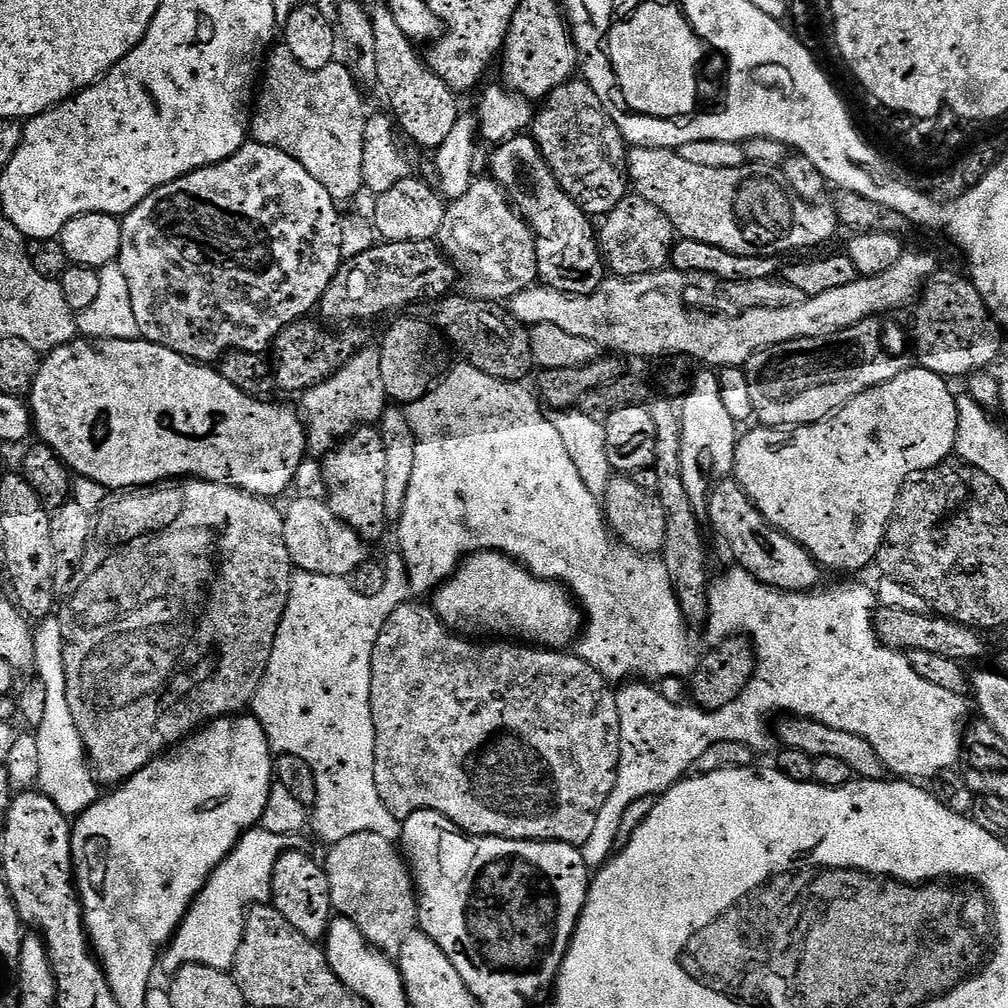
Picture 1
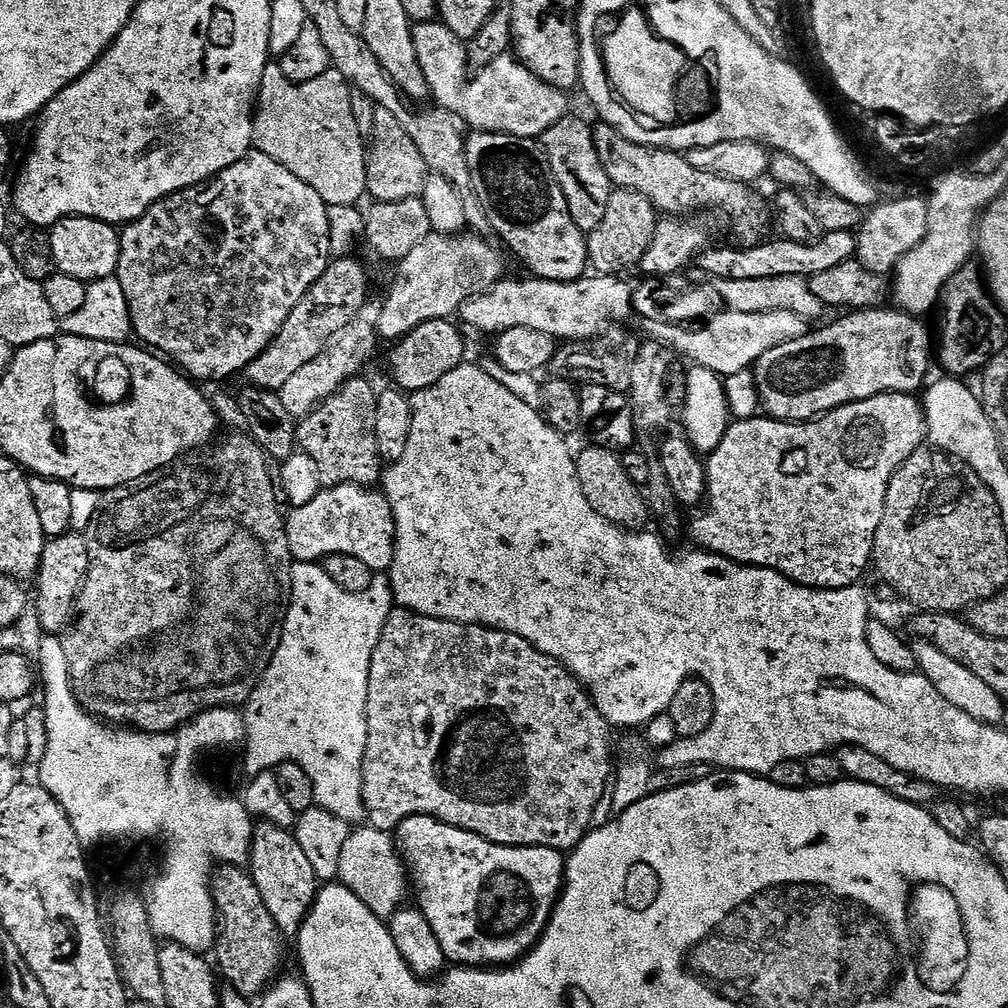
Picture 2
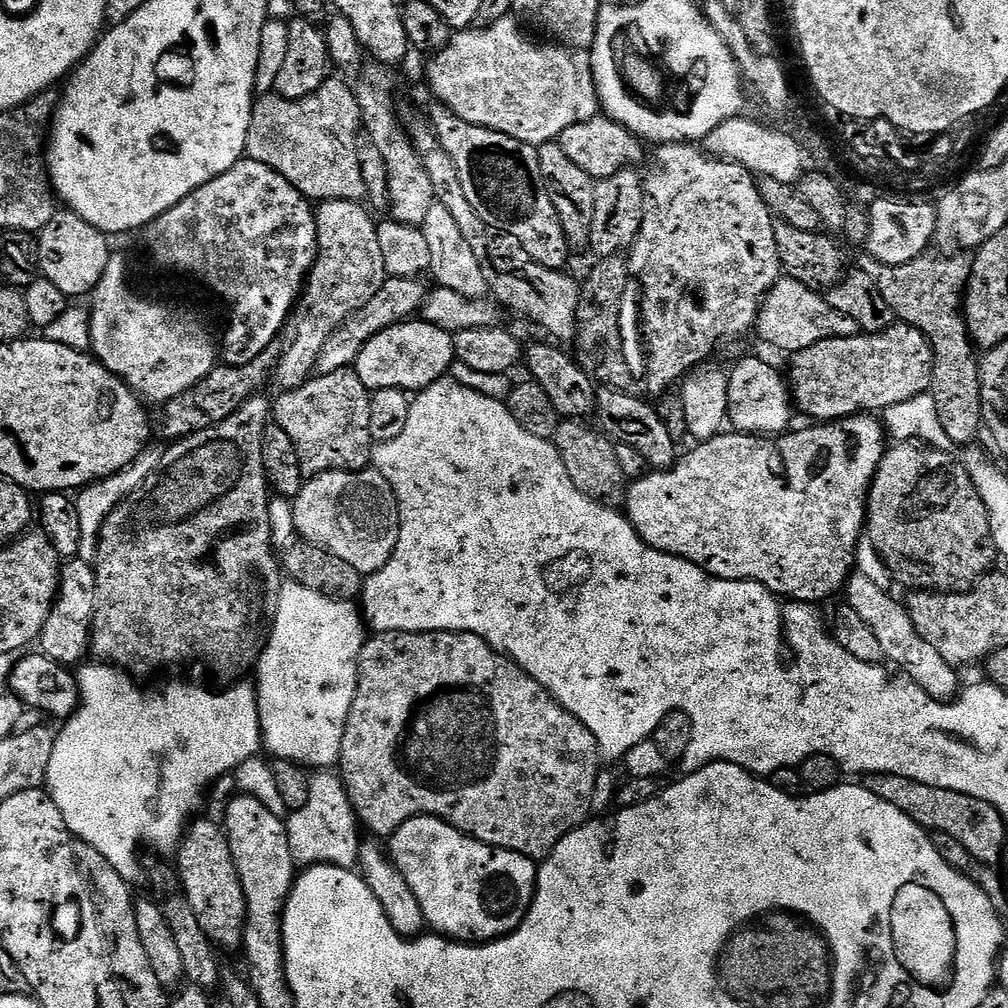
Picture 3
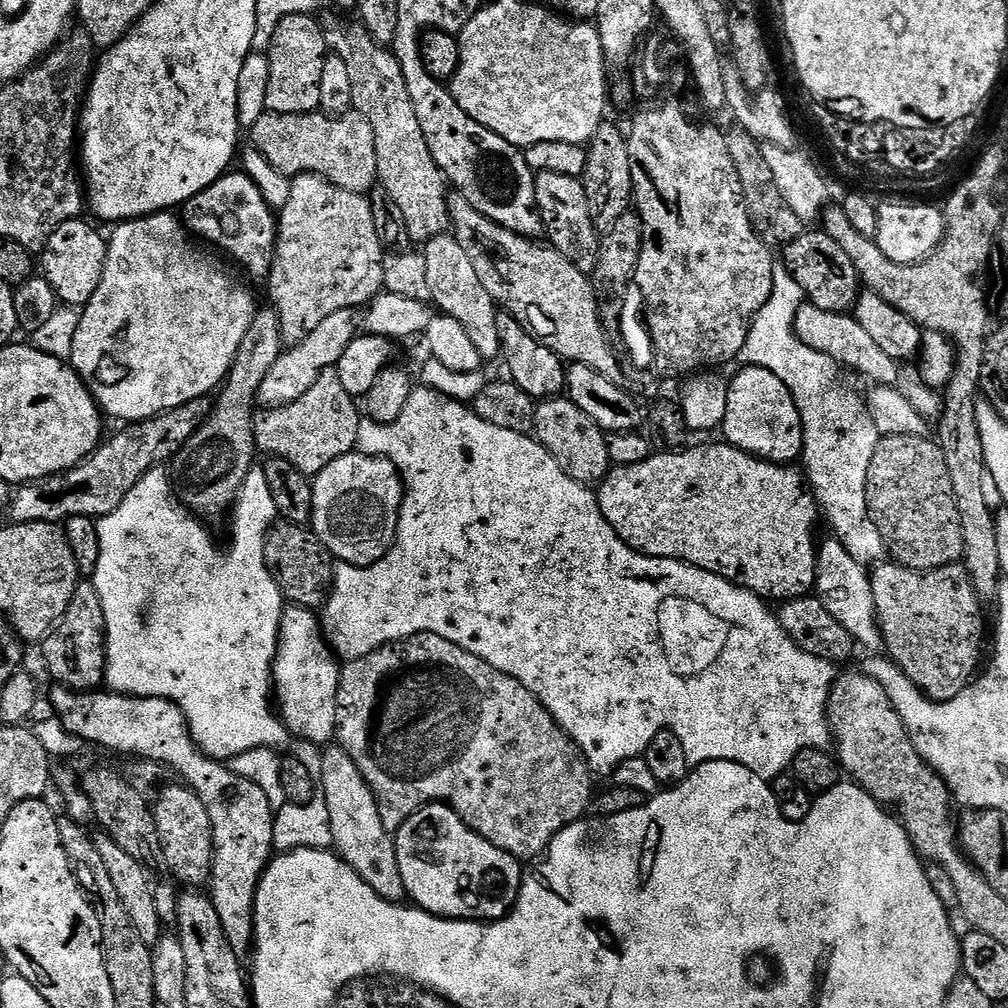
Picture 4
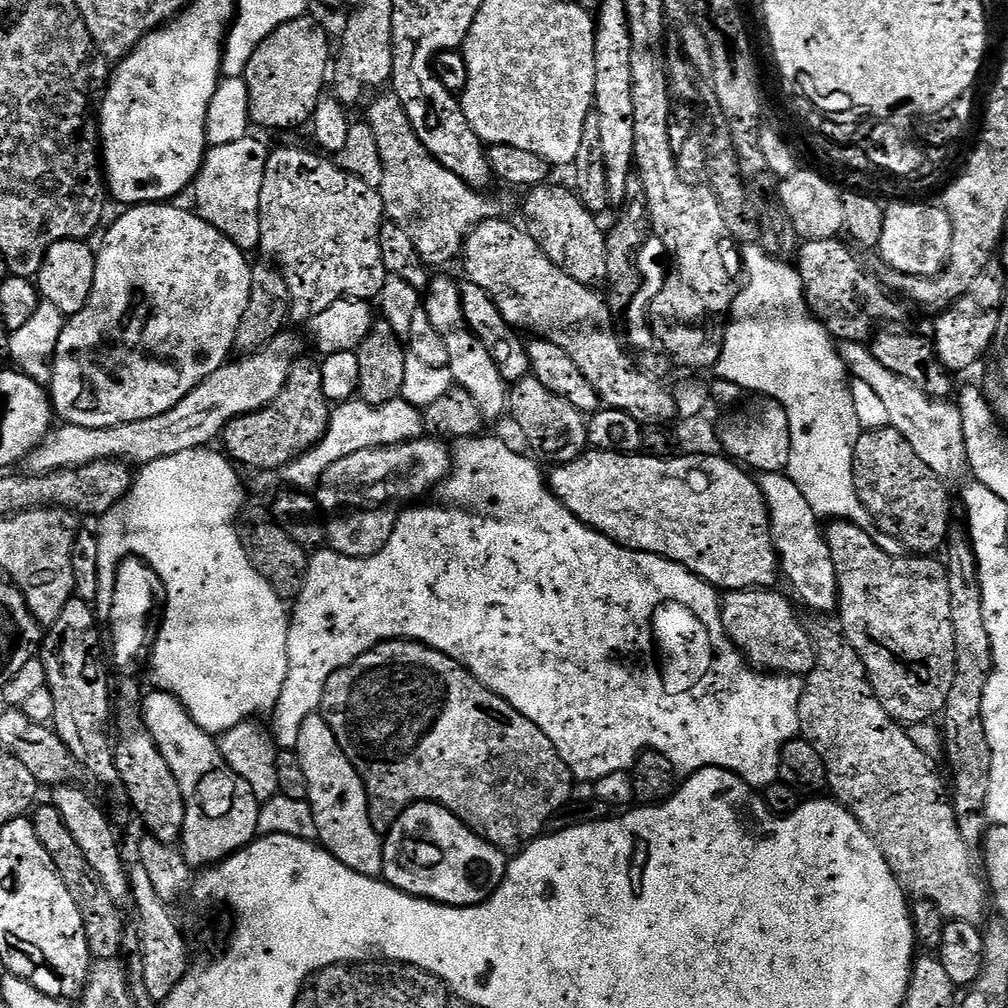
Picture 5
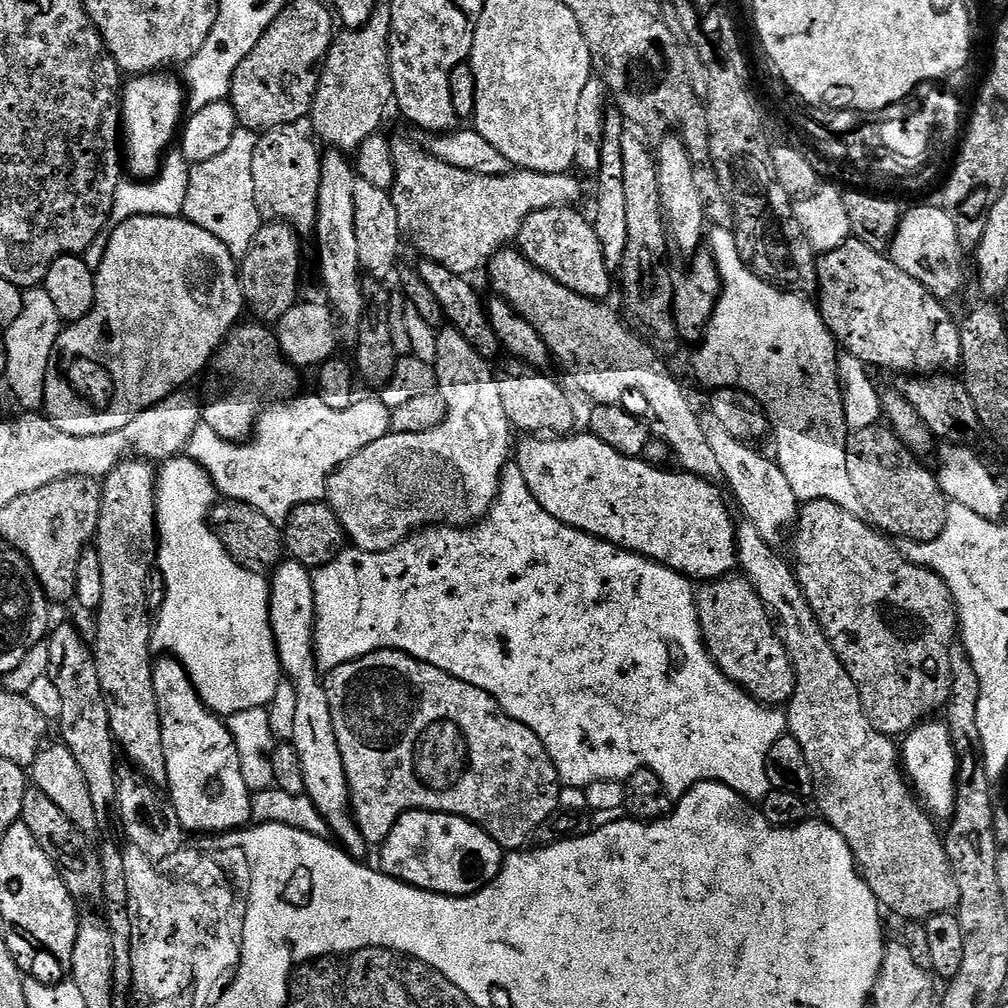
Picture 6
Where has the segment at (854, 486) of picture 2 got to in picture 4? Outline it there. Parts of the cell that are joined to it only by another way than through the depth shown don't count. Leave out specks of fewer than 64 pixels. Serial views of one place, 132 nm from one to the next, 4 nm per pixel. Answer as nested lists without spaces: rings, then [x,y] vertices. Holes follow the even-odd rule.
[[[727,442],[708,444],[705,448],[693,446],[683,450],[664,450],[654,454],[646,462],[638,462],[634,466],[613,467],[608,475],[600,481],[595,493],[596,503],[600,505],[606,522],[635,552],[644,552],[647,556],[657,556],[663,560],[682,560],[685,564],[693,564],[707,572],[718,574],[724,580],[729,580],[739,588],[763,598],[765,601],[783,602],[796,600],[799,596],[807,596],[816,587],[816,557],[818,555],[818,539],[816,540],[816,516],[818,520],[818,505],[815,496],[806,487],[806,480],[795,467],[772,463],[760,459],[741,449],[732,447]]]

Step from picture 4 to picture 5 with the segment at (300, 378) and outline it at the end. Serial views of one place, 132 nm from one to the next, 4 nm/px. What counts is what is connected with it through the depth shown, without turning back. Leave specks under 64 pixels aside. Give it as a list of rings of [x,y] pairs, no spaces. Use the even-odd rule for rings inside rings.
[[[291,330],[280,332],[257,352],[240,358],[237,364],[229,362],[214,370],[210,378],[203,380],[165,414],[116,427],[94,428],[64,424],[53,429],[28,456],[27,469],[33,475],[40,475],[56,469],[81,468],[90,462],[110,459],[121,459],[130,464],[136,462],[135,465],[143,466],[158,458],[211,445],[211,440],[215,436],[217,439],[231,420],[262,410],[274,402],[274,398],[278,398],[278,394],[282,394],[287,386],[290,370],[296,360],[304,355],[304,344],[298,333]]]

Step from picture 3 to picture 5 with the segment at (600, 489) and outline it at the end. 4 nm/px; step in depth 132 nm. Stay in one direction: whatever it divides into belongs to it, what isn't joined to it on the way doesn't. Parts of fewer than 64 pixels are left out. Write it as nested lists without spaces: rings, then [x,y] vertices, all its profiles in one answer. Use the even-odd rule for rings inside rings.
[[[531,374],[511,385],[507,407],[510,409],[510,416],[512,412],[513,422],[520,427],[525,442],[533,448],[531,451],[533,453],[541,452],[546,459],[552,460],[553,465],[568,464],[572,460],[577,460],[579,456],[584,455],[589,447],[588,422],[585,413],[580,412],[574,406],[570,406],[570,402],[566,402],[566,398],[558,398],[558,394],[546,390],[546,386],[542,386],[542,382],[538,382],[536,377]]]

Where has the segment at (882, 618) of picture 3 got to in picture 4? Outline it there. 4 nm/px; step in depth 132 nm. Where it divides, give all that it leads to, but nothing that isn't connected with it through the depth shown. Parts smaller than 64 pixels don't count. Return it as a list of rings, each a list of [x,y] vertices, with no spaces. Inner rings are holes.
[[[828,540],[819,545],[816,557],[816,587],[815,595],[846,626],[846,630],[861,649],[880,648],[882,644],[882,629],[876,618],[874,594],[869,569],[863,568],[850,553],[844,549],[840,540]]]

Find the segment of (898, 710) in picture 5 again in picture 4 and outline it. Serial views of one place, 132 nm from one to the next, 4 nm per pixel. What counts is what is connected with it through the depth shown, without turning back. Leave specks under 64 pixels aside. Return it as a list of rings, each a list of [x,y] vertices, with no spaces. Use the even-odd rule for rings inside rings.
[[[895,562],[887,563],[878,565],[876,569],[873,567],[870,572],[883,647],[888,647],[887,655],[928,699],[939,702],[954,698],[963,688],[968,687],[981,667],[980,647],[984,644],[984,620],[980,617],[981,597],[976,595],[972,579],[964,571],[963,563],[957,562],[929,572],[917,572],[915,568],[904,568]]]

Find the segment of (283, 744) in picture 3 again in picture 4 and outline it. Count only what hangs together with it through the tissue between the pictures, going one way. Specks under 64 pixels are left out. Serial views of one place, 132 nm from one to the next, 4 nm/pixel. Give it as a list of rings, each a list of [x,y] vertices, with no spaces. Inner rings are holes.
[[[285,607],[284,613],[280,616],[280,640],[276,644],[276,660],[272,663],[272,683],[274,700],[278,705],[278,715],[293,737],[301,736],[301,741],[317,746],[327,745],[335,737],[336,695],[340,669],[341,665],[337,657],[328,647],[328,641],[322,631],[322,624],[317,613],[311,608]]]

